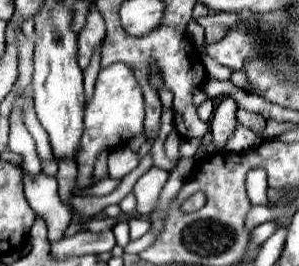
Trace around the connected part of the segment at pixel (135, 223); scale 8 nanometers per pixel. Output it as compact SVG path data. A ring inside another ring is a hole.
M131 218L131 220L129 220L129 226L131 226L131 240L141 238L141 236L147 234L149 228L151 228L151 224L149 224L147 218Z

